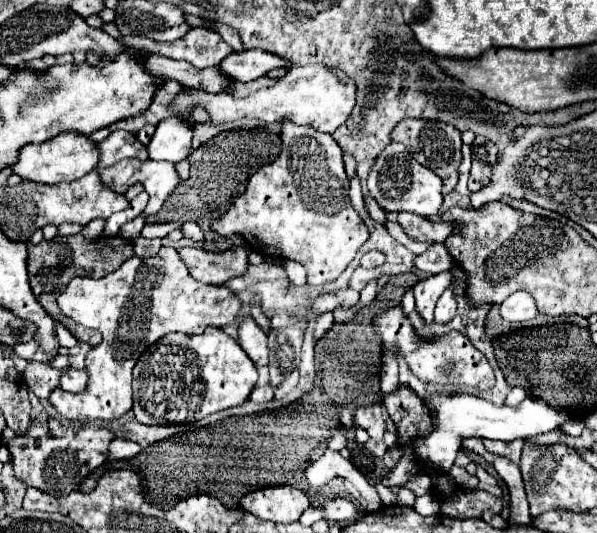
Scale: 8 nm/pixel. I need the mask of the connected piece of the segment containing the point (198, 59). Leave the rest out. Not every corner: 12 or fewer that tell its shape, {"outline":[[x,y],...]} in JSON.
{"outline":[[192,28],[176,42],[118,36],[196,68],[220,64],[234,50],[212,30]]}

